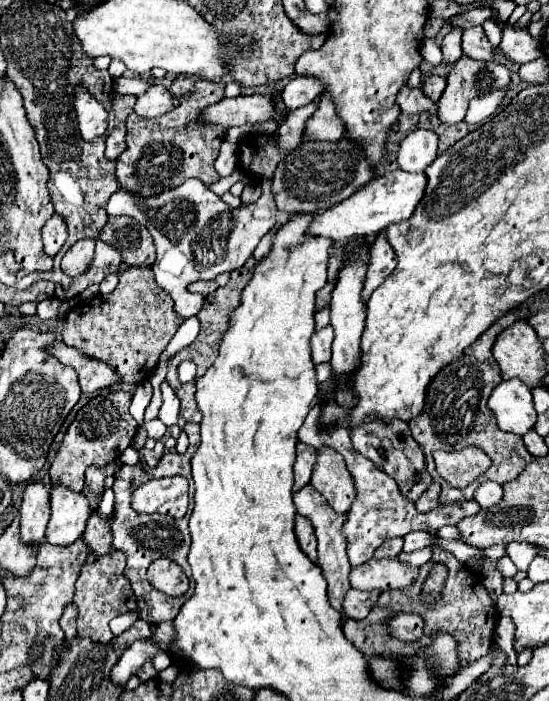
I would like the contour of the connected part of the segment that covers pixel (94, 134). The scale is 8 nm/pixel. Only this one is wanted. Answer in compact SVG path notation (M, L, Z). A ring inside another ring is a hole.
M76 84L74 88L74 110L76 110L76 122L80 136L84 140L94 140L106 132L108 126L108 114L104 106L92 98L82 84Z

